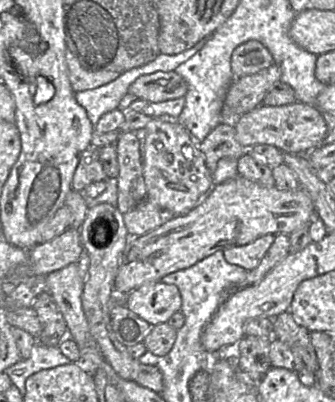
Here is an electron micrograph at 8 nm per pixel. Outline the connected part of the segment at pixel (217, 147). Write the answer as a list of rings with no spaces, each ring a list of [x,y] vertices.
[[[234,123],[218,124],[201,142],[200,150],[205,155],[206,167],[211,173],[215,171],[220,159],[239,159],[248,151],[236,140]]]

